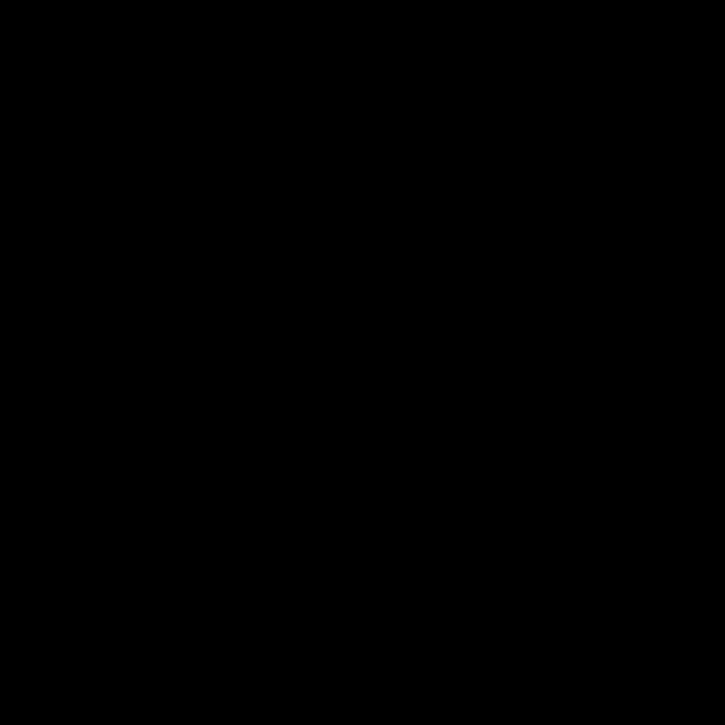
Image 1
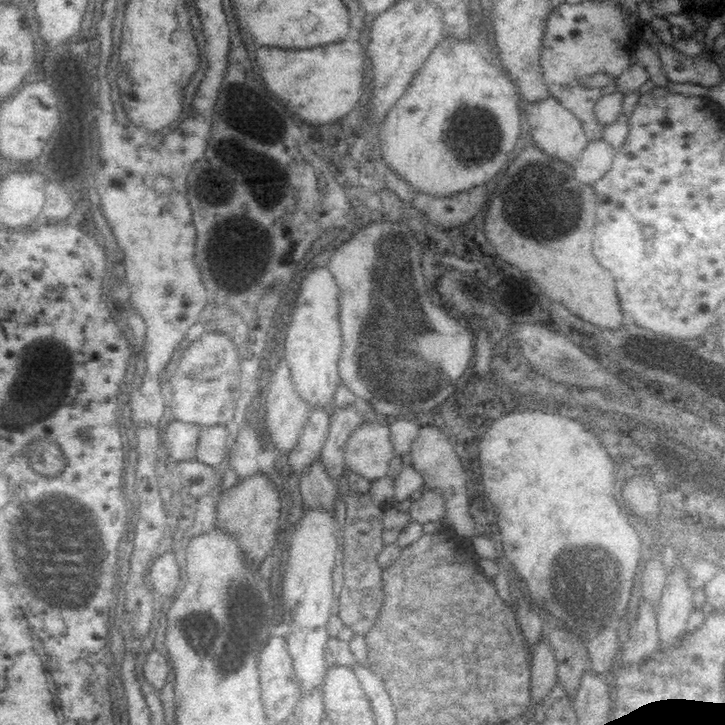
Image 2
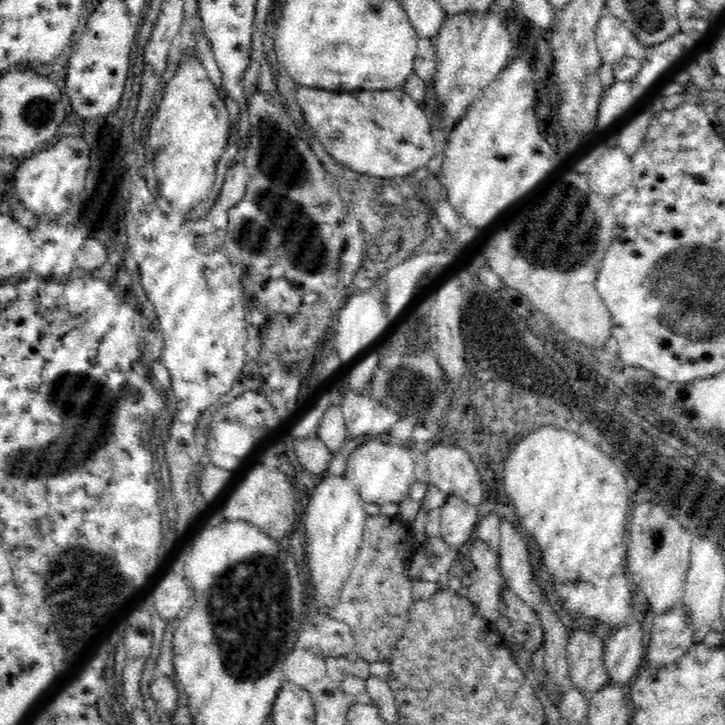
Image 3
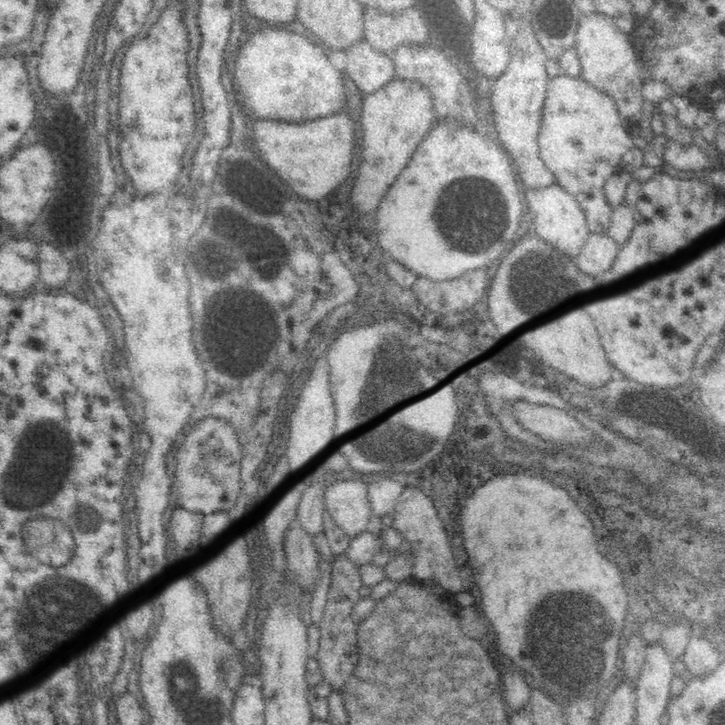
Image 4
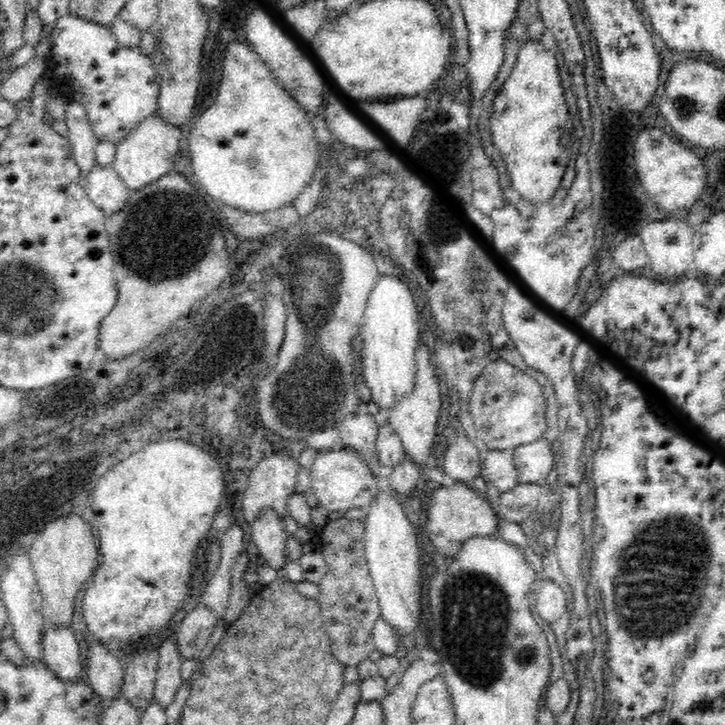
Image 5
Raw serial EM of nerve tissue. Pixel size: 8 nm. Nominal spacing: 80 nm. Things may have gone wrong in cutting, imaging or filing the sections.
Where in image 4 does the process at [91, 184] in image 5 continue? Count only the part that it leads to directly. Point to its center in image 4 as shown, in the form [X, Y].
[600, 249]

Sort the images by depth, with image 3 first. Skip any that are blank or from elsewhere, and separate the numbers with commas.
3, 5, 2, 4

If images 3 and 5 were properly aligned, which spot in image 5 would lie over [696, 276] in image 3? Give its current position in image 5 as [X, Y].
[22, 282]

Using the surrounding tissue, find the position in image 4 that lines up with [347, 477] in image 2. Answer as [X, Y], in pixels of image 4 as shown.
[329, 526]

